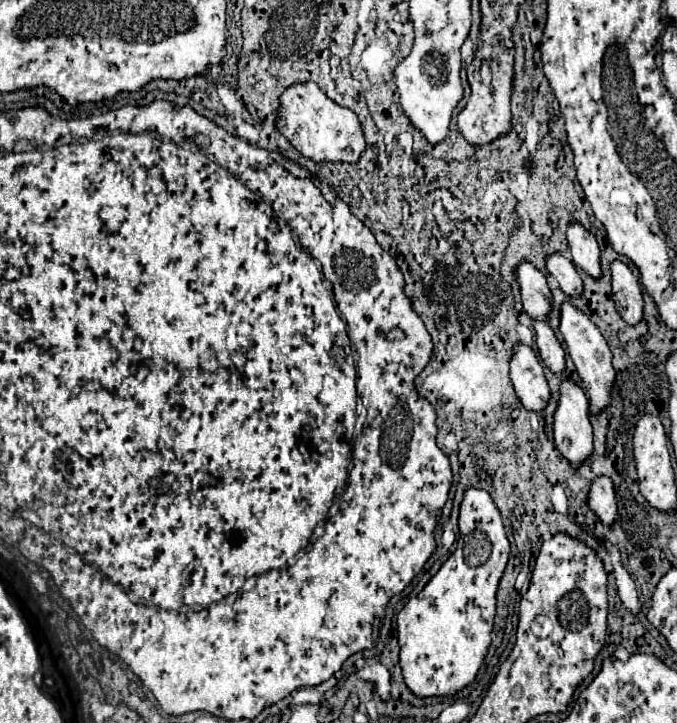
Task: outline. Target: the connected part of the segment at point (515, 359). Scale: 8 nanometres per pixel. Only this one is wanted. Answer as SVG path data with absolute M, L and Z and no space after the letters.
M518 342L510 358L510 380L526 410L542 410L550 398L550 388L542 366L530 346Z

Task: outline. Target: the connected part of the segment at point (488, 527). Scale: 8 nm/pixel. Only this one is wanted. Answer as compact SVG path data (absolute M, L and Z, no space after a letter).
M468 488L460 504L456 550L426 588L398 612L400 666L416 696L448 696L468 686L490 646L496 590L508 562L510 544L500 512L486 490Z

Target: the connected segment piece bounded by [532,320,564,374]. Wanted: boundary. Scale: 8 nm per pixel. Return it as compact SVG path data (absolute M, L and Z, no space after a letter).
M532 320L532 324L534 324L534 332L536 332L536 346L540 350L544 364L556 374L564 372L564 350L560 346L558 338L554 336L552 328L544 320Z

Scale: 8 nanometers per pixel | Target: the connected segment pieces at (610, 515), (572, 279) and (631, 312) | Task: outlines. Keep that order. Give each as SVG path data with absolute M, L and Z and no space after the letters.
M598 476L588 494L588 506L596 512L596 516L604 524L612 524L616 518L616 494L614 494L614 484L608 476Z
M558 252L548 254L546 256L546 268L558 280L564 294L568 294L568 296L580 294L582 280L580 280L580 274L578 274L578 270L576 270L576 266L574 266L574 262L570 258L566 258L566 256L558 254Z
M614 260L610 268L612 268L612 300L616 304L616 310L628 324L638 324L644 308L638 278L620 260Z

